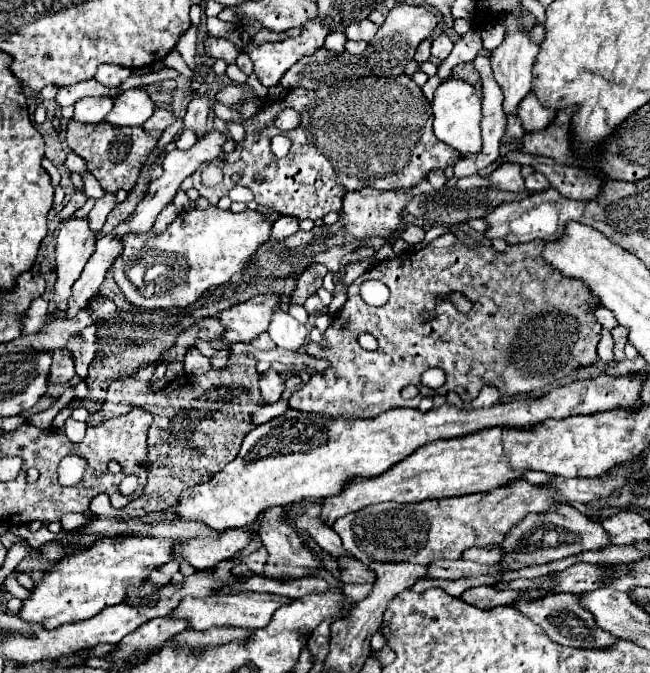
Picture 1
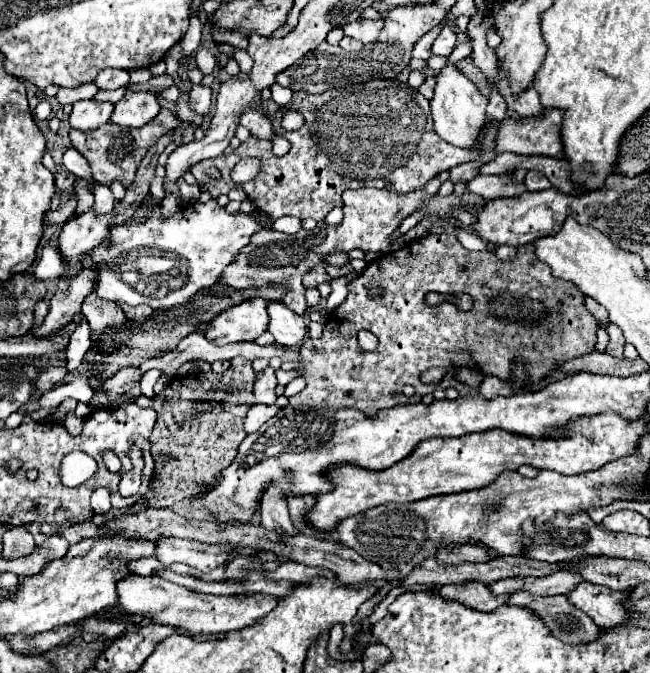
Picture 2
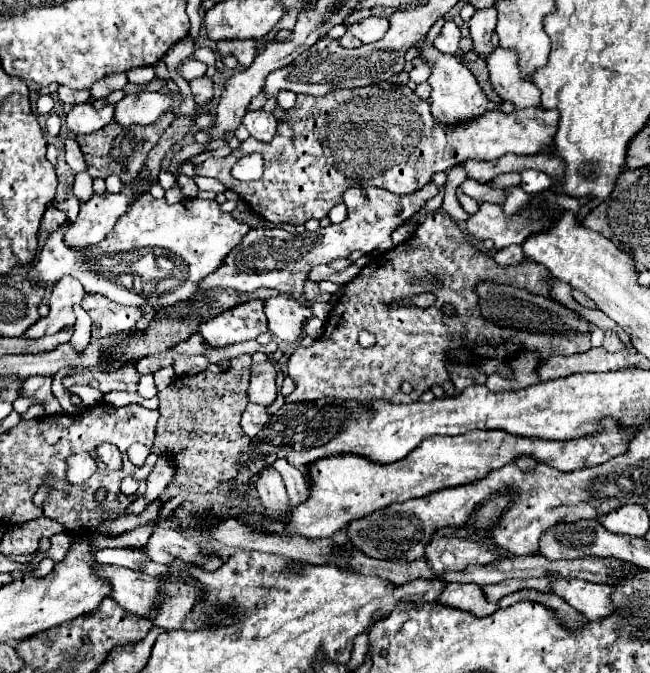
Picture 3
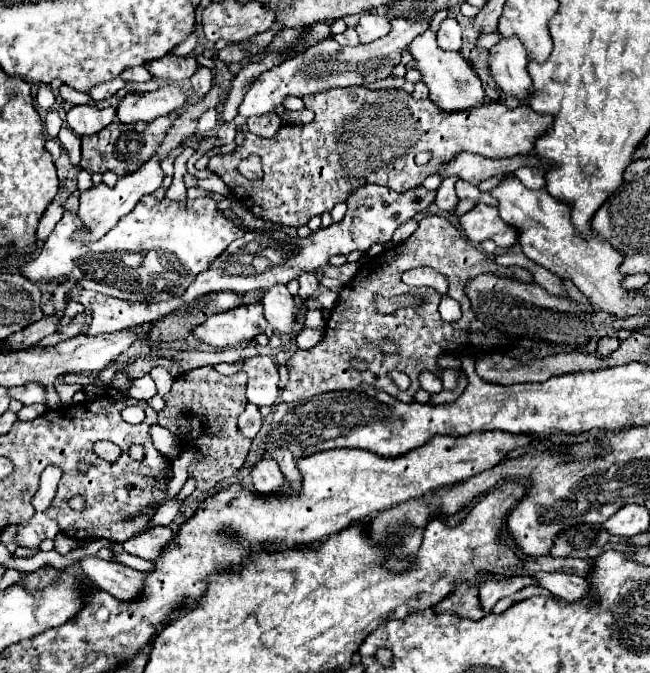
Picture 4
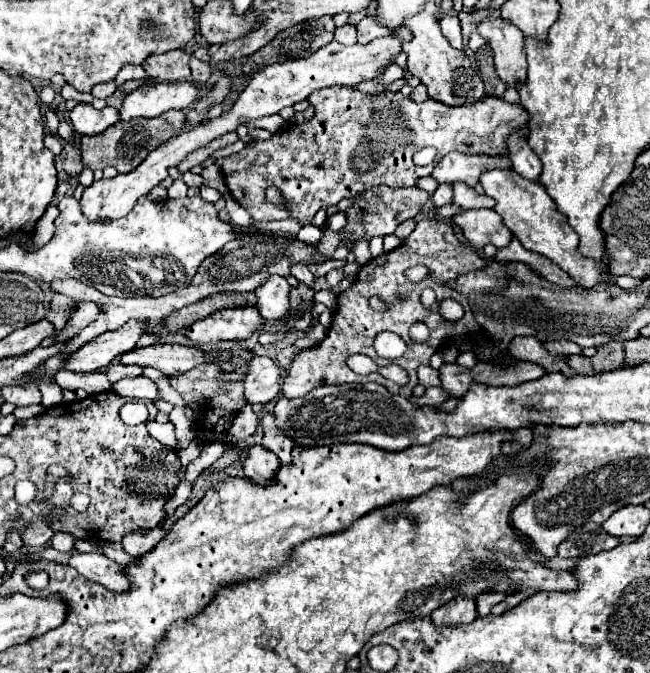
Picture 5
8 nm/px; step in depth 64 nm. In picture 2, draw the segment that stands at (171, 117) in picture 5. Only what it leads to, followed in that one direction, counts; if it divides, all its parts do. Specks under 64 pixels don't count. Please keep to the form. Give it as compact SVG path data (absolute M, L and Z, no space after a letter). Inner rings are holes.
M162 108L162 112L156 116L156 120L152 120L152 124L146 124L142 128L120 128L120 126L108 122L92 132L80 132L80 130L72 128L68 136L70 136L72 148L76 148L88 160L92 174L94 174L94 180L98 184L110 186L112 182L120 182L122 186L128 188L136 176L140 160L148 152L148 148L154 146L160 136L164 136L168 130L176 128L178 124L180 124L180 120L170 110Z

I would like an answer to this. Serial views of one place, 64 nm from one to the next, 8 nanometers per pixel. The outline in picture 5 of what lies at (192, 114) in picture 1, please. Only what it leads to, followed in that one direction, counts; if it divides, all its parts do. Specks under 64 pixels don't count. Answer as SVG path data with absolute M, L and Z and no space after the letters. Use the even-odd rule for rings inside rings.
M192 56L192 60L190 60L190 68L192 68L192 82L196 82L196 84L200 84L200 86L204 86L204 84L208 82L210 74L212 74L210 64L200 62L198 58L194 58L194 56Z

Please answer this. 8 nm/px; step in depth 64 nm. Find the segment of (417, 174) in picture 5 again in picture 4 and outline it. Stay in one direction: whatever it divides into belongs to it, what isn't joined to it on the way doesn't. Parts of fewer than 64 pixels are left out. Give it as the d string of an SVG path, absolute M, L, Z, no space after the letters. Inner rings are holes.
M362 86L352 88L336 88L324 94L304 96L304 108L314 110L314 120L310 124L284 124L274 138L264 140L254 134L246 134L246 140L232 154L218 154L208 160L206 166L220 176L232 194L256 216L274 224L288 226L304 226L312 216L322 216L330 212L338 202L344 202L354 188L366 184L380 184L396 192L406 192L422 186L424 178L438 172L452 156L460 152L480 154L484 158L508 158L516 154L530 154L534 150L536 136L544 136L544 132L552 126L552 116L532 112L528 106L518 106L510 110L498 102L486 102L484 106L472 108L468 112L446 114L440 112L432 100L414 100L402 88L392 90L368 90ZM418 152L430 152L432 158L424 166L414 162ZM258 154L262 158L264 176L260 180L246 180L236 172L236 166L242 158Z

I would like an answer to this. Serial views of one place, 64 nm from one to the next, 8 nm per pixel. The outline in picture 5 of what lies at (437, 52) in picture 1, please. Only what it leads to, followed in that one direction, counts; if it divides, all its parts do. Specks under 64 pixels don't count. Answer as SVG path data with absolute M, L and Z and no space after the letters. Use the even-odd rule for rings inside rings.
M446 14L446 16L440 20L440 28L442 28L442 34L444 34L444 38L448 40L448 44L450 44L452 48L458 48L458 50L464 48L458 16L450 16L450 14Z

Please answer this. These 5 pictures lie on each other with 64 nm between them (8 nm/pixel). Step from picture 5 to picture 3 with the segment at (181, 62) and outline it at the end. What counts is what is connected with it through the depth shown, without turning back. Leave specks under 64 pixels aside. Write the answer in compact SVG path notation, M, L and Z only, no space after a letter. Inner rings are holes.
M190 58L190 60L186 60L186 62L180 66L180 74L190 82L190 80L194 80L194 78L198 78L198 76L204 76L204 74L206 74L206 66L204 66L202 62Z

